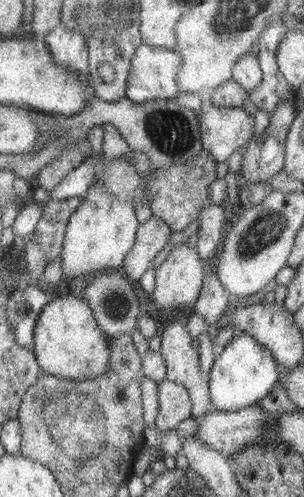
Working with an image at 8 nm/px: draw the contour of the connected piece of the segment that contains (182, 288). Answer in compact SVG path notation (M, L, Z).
M187 243L177 245L166 260L157 267L156 288L152 293L152 302L161 308L178 308L182 314L188 313L197 302L205 279L205 260L202 260L198 247Z

